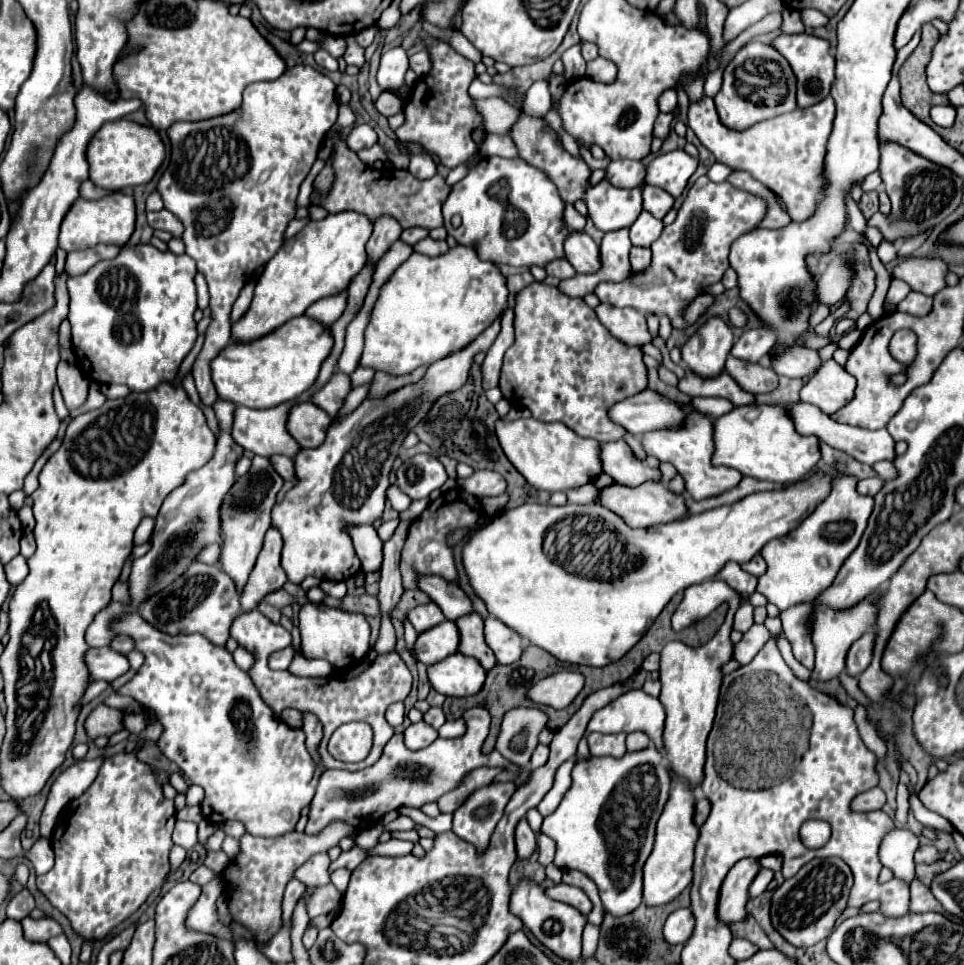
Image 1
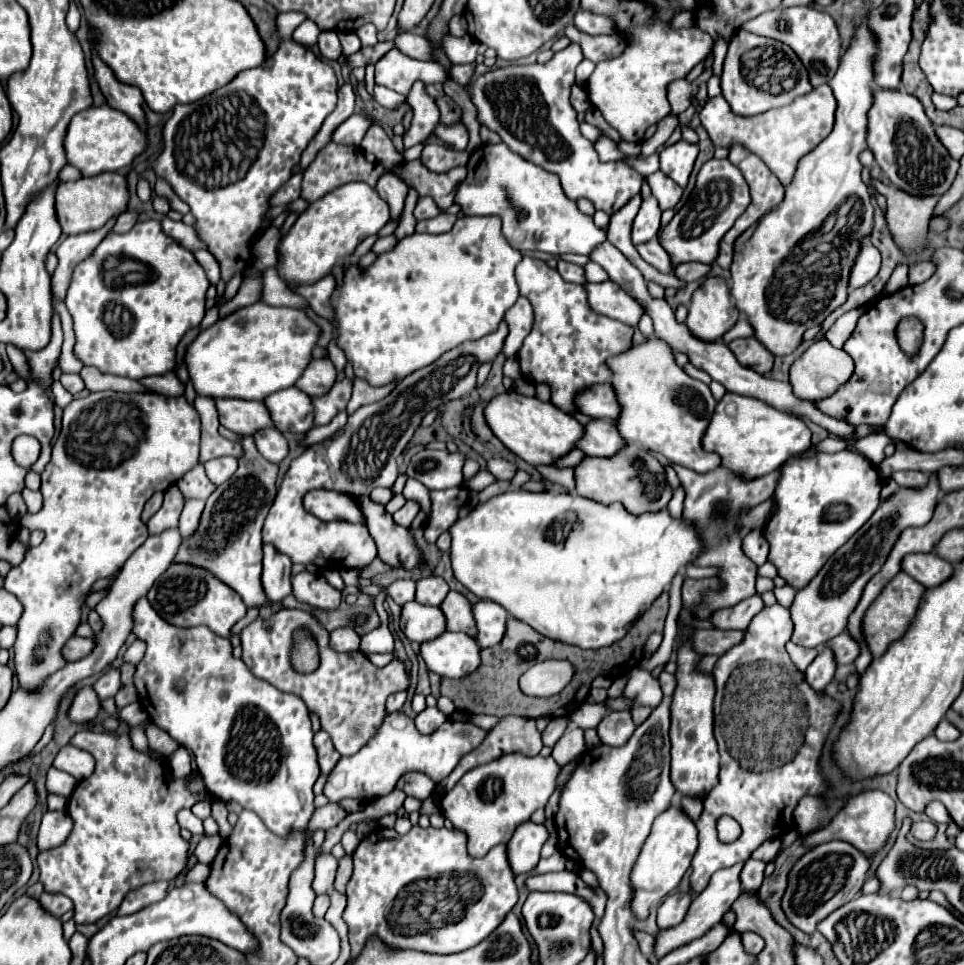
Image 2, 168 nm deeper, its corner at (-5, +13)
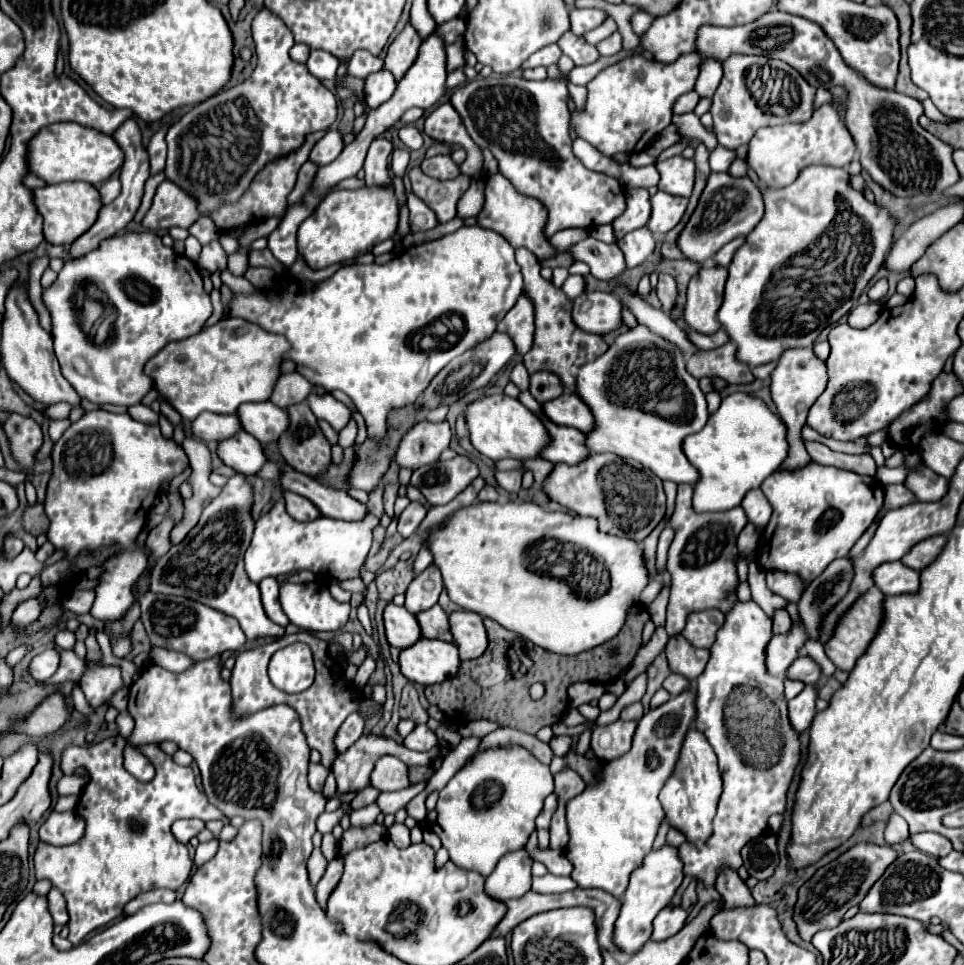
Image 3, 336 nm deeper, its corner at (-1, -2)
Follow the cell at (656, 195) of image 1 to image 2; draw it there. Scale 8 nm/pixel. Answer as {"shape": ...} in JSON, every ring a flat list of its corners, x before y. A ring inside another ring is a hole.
{"shape":[[656,171,648,177,648,185,654,193,654,197,660,203,660,209,672,209,680,197,682,197,682,187,674,185,674,181,670,181,670,177,666,177,662,171]]}

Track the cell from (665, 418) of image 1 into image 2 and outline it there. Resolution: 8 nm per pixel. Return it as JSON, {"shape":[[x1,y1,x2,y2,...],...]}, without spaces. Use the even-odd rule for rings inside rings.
{"shape":[[594,385,578,395,578,409,594,419,616,419,622,413,618,397,610,385]]}

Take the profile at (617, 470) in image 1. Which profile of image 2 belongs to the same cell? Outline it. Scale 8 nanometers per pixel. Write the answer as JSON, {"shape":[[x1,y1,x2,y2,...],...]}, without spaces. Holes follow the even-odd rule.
{"shape":[[596,419,586,425,586,435,578,443,578,449,590,457,614,457,614,453,620,453,626,445,628,441,622,439,610,421]]}

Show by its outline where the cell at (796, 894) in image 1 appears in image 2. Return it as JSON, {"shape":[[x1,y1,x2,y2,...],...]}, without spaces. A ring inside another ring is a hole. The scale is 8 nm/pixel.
{"shape":[[830,841,804,853,788,873,788,887,782,897,782,911,788,921,804,933,814,933,818,923,848,903,864,885,870,861,864,853,844,841]]}

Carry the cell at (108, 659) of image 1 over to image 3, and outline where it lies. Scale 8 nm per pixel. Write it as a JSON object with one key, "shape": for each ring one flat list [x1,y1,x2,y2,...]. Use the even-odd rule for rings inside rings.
{"shape":[[44,650,42,654,34,656,32,662,28,664,28,674,34,678,34,680,48,680,56,670,58,670,58,654,54,650]]}

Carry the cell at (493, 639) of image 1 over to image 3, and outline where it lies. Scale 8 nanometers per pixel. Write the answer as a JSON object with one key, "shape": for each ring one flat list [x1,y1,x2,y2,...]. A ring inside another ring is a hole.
{"shape":[[458,610,448,614,448,620,454,644,458,646,460,652,460,660,472,660,482,656,488,646,488,636,482,624,482,616,478,616,476,612]]}

